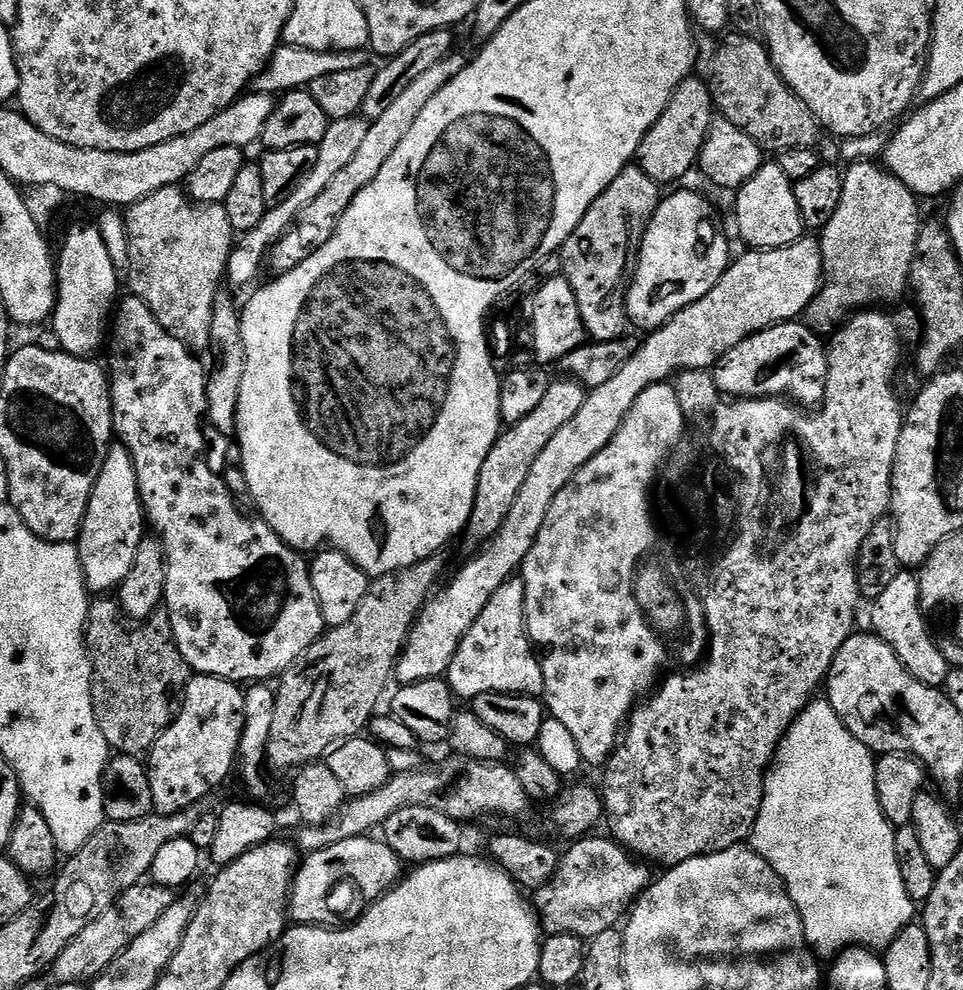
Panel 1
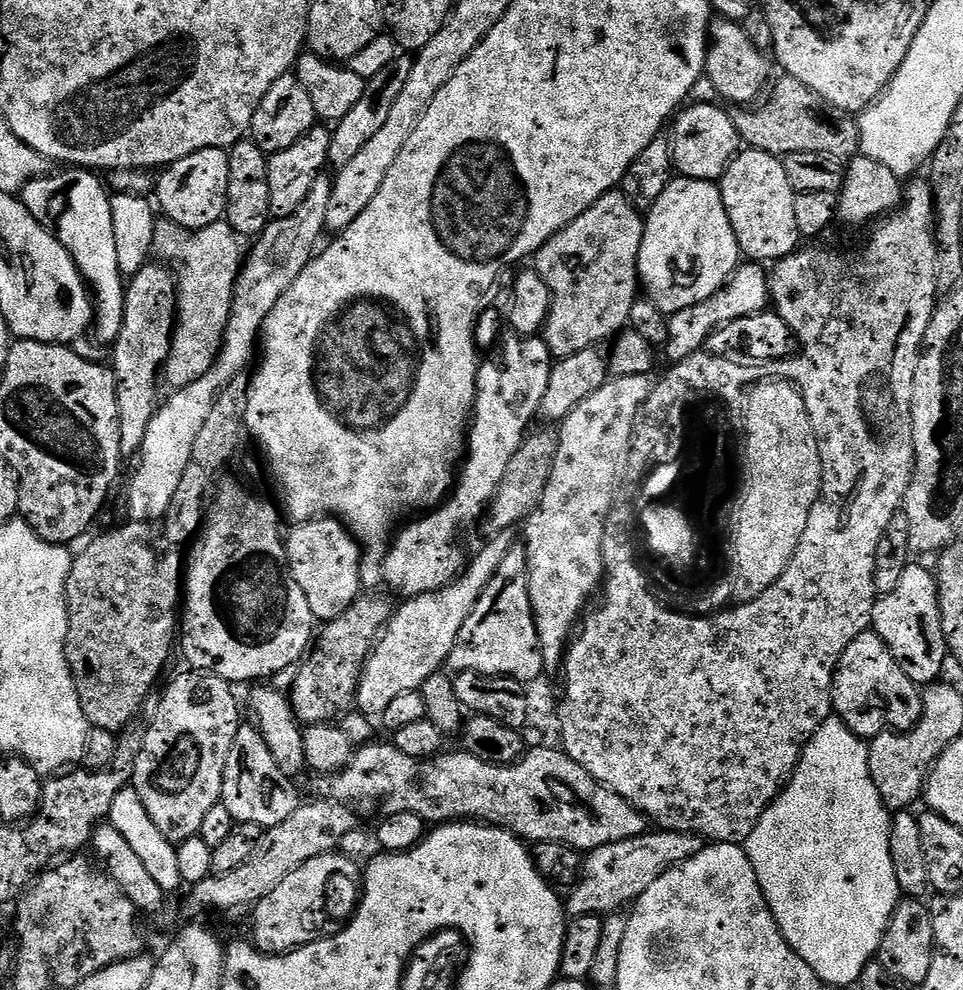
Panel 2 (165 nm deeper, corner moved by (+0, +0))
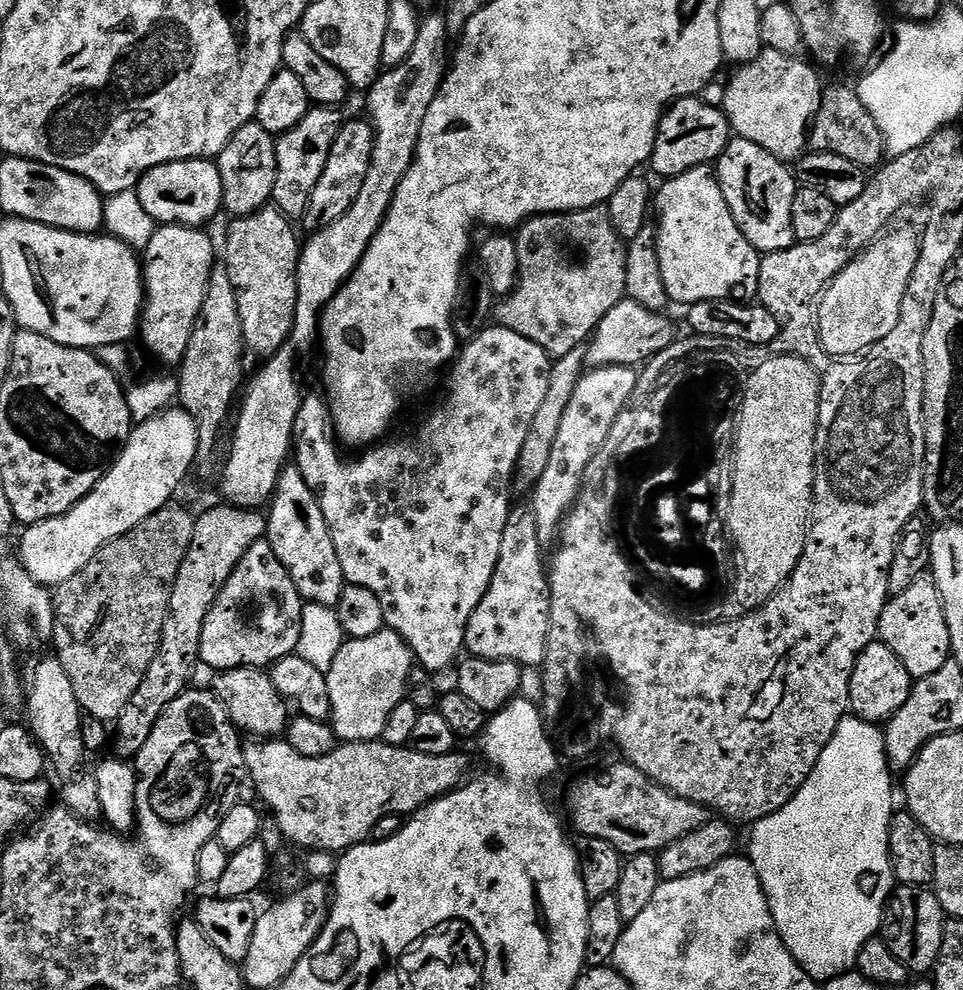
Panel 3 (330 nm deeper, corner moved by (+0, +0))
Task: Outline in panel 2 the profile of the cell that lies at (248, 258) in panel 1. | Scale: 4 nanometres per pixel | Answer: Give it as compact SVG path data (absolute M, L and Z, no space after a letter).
M322 174L314 182L314 186L310 186L310 194L306 194L306 202L302 202L302 206L298 206L298 210L294 210L294 214L281 220L272 220L266 226L264 233L255 237L253 244L256 245L253 246L249 256L247 253L240 269L240 277L236 280L236 296L232 299L224 345L220 347L220 357L216 359L216 365L190 386L173 391L171 393L173 396L169 400L167 397L157 408L156 417L146 430L146 438L134 460L136 469L133 470L132 477L128 480L128 512L132 515L129 517L133 521L153 522L152 520L156 520L156 522L160 522L163 521L166 510L170 510L170 498L174 498L174 490L178 490L178 482L188 469L194 442L198 442L198 434L202 434L202 426L206 426L206 420L210 418L210 410L214 410L216 396L231 380L245 375L249 371L248 363L251 362L255 352L257 355L264 323L270 310L274 310L274 306L278 306L278 298L282 298L282 294L286 294L286 290L290 290L290 286L294 286L294 282L298 282L298 274L302 274L302 270L306 270L306 266L313 256L317 255L316 243L319 242L320 235L325 235L326 232L326 209L329 207L332 186L333 177Z

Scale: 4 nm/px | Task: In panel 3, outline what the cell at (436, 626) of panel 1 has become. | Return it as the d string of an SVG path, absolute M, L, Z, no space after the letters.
M382 630L370 638L345 639L327 670L330 723L337 741L367 744L383 737L394 706L406 699L414 657L396 632Z

